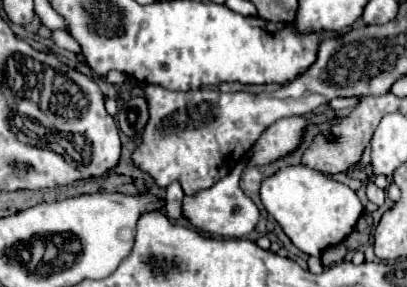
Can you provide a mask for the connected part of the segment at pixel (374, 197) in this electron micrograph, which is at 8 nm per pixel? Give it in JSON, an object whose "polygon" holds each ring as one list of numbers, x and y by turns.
{"polygon":[[370,181,368,187,366,187,366,197,368,197,368,201,372,201,372,203,376,203,376,205,382,205,384,199,386,199,386,191,378,189,378,187]]}

